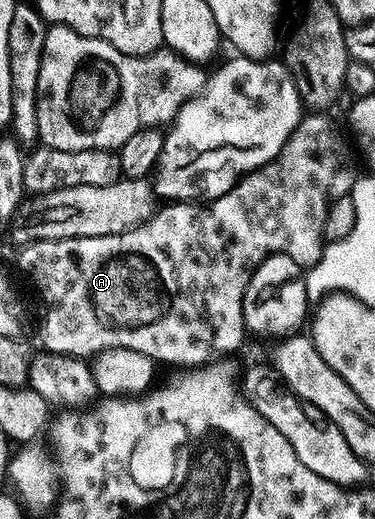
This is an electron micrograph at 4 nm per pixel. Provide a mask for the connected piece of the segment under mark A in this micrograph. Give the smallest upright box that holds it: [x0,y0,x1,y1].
[19,115,358,367]

